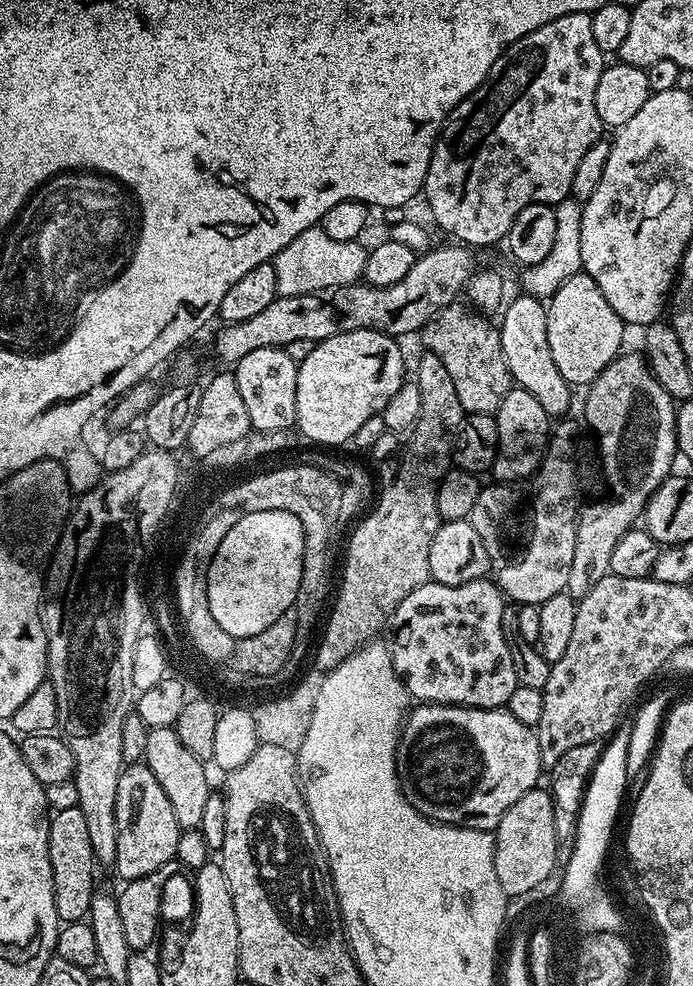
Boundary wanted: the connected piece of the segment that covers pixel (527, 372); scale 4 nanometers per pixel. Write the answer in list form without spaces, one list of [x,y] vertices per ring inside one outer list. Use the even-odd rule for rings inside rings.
[[[520,294],[517,300],[509,299],[498,320],[502,354],[510,370],[513,381],[525,388],[546,410],[549,418],[560,418],[572,404],[573,385],[562,378],[554,358],[550,355],[550,338],[546,338],[546,318],[548,309],[535,296]],[[508,308],[508,309],[507,309]],[[504,316],[504,317],[503,317]]]

